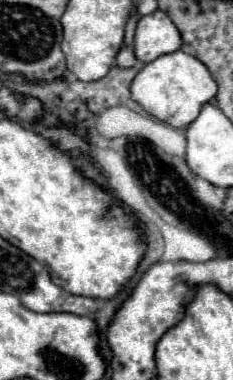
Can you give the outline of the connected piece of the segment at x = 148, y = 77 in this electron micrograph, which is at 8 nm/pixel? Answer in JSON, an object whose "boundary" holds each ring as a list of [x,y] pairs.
{"boundary":[[[173,51],[147,63],[131,83],[131,97],[157,121],[177,129],[189,127],[189,123],[193,123],[193,119],[199,115],[201,107],[213,101],[215,95],[217,83],[209,75],[207,67],[183,51]]]}

